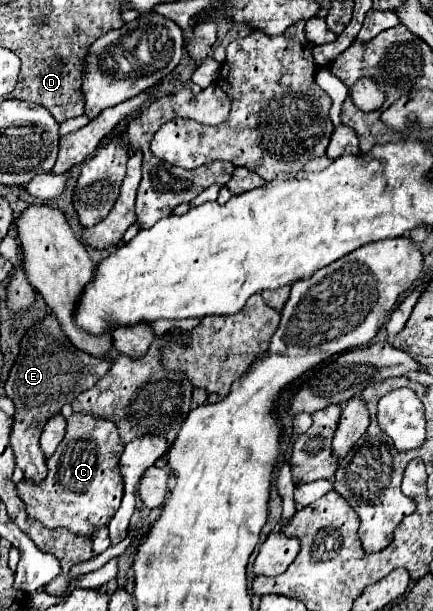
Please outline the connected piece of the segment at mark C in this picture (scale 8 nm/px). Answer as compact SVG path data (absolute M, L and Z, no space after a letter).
M74 412L68 418L66 436L52 456L46 456L48 476L40 484L22 478L16 488L26 504L30 518L40 520L46 528L68 528L74 534L92 536L94 526L110 522L120 508L124 480L120 476L120 454L124 444L118 436L116 424L110 420Z

